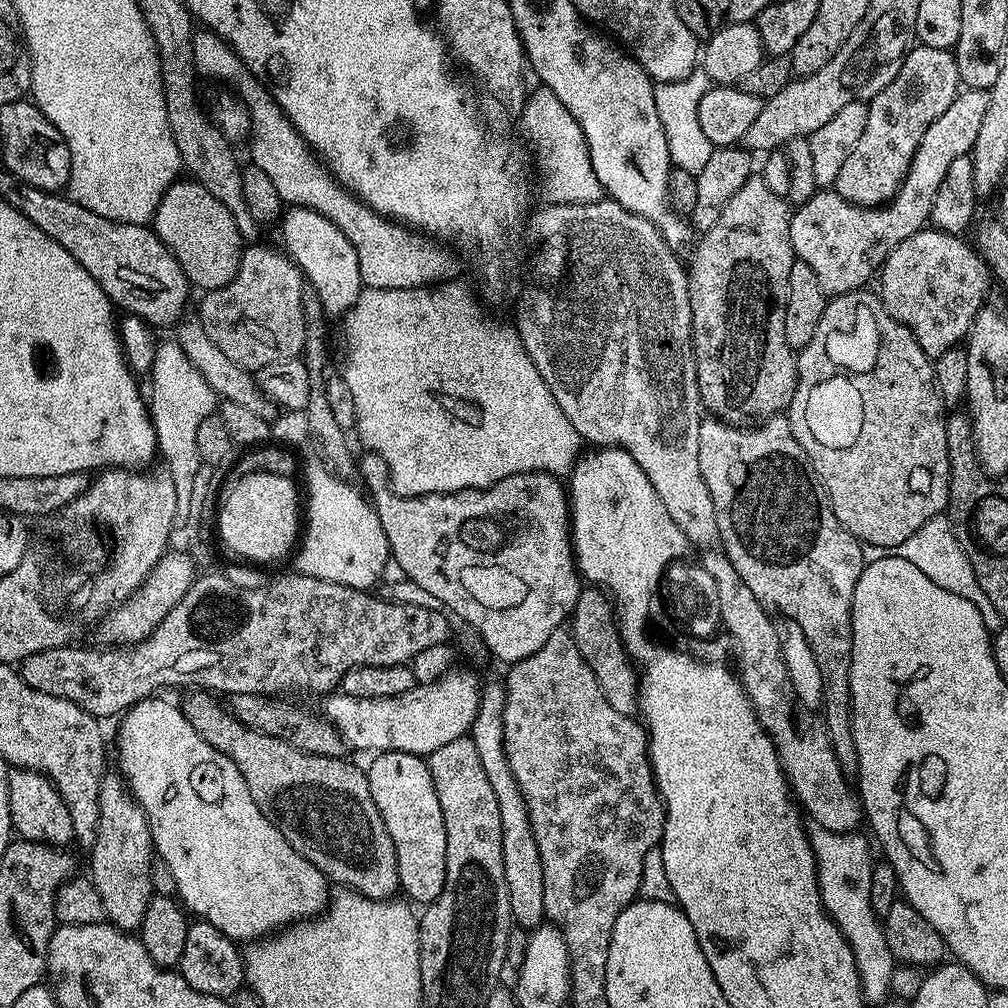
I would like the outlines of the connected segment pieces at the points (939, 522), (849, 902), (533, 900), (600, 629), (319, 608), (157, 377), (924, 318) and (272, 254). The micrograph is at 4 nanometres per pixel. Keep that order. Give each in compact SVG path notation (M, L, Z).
M947 515L935 516L922 530L910 534L906 542L902 542L894 549L894 554L898 558L906 558L906 562L914 562L934 586L942 586L942 590L950 590L950 594L958 594L958 598L966 598L966 602L974 602L978 606L978 614L982 614L982 622L987 626L989 633L995 634L1005 627L1006 621L998 610L994 610L990 598L986 598L982 586L978 586L978 578L974 578L974 570L962 550L962 546L956 537L956 531L952 528L952 521Z
M812 824L807 829L808 841L816 859L816 877L820 887L820 897L828 915L836 921L846 942L856 956L856 966L860 971L860 983L864 989L865 1005L884 1005L890 998L892 987L890 978L898 966L897 960L886 946L884 925L870 906L870 878L874 857L868 849L867 835L856 832L835 832Z
M499 683L483 685L480 709L472 724L470 739L478 750L478 758L482 758L482 770L486 770L486 778L490 778L494 798L498 798L498 814L502 818L502 862L506 870L506 890L510 898L513 921L519 927L529 930L539 928L546 920L544 915L546 890L542 882L542 858L538 854L538 842L534 842L534 830L530 826L530 814L526 810L522 790L518 790L514 770L510 770L510 762L506 758L504 689Z
M592 590L581 591L576 607L572 609L570 617L570 631L586 666L594 670L594 678L598 678L598 686L602 686L602 694L606 694L606 702L618 710L618 714L626 714L635 717L638 712L638 672L634 667L633 661L627 652L624 651L624 642L620 639L620 633L617 625L614 623L614 608L611 603L608 604L600 596L588 592Z
M244 562L232 563L236 564L229 568L216 566L197 575L190 590L186 590L174 610L158 622L156 629L145 640L131 646L65 646L42 650L20 661L20 677L26 686L34 686L34 690L42 690L42 694L66 698L91 716L119 717L138 701L159 693L156 691L163 684L168 688L181 684L188 688L184 690L200 689L212 694L228 692L229 697L238 694L284 694L280 692L328 694L339 689L340 679L350 670L407 665L429 646L449 643L449 617L439 607L427 608L424 604L383 600L363 588L303 576L299 570L271 576L268 570Z
M168 338L165 344L164 341L157 343L150 379L152 379L152 396L150 392L146 403L156 431L156 446L159 455L162 460L164 456L163 463L167 467L170 478L174 478L174 498L176 499L174 522L176 528L182 530L190 524L190 494L193 491L194 476L198 473L202 463L198 454L198 426L202 426L202 422L206 422L206 418L217 411L218 397L214 394L214 390L210 390L210 386L206 386L206 378L202 378L202 374L194 370L190 358L182 354L182 346L172 338Z
M925 230L916 232L906 242L893 248L878 269L880 288L878 295L885 310L898 322L902 322L914 334L918 346L929 358L946 354L946 350L957 347L967 337L968 331L981 308L985 307L988 296L988 278L990 269L980 258L971 243L960 236L951 236L949 232Z
M264 242L245 247L233 280L201 295L198 319L206 330L206 338L210 338L210 342L214 342L214 346L218 346L218 350L222 350L222 354L226 354L226 358L240 368L259 370L279 360L299 357L304 351L308 325L304 319L306 281L295 260L279 247L276 248L267 248Z

